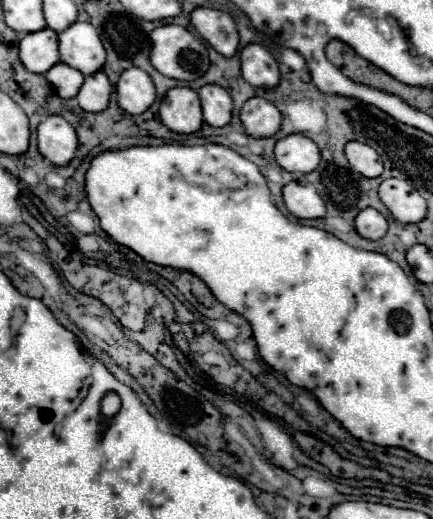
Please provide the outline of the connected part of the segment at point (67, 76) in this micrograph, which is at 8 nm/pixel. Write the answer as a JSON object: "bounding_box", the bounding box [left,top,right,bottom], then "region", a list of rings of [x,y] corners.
{"bounding_box":[44,64,84,98],"region":[[[54,64],[46,74],[44,78],[50,82],[50,86],[56,90],[56,94],[60,98],[72,98],[78,94],[82,82],[84,82],[84,74],[70,68],[68,64]]]}

